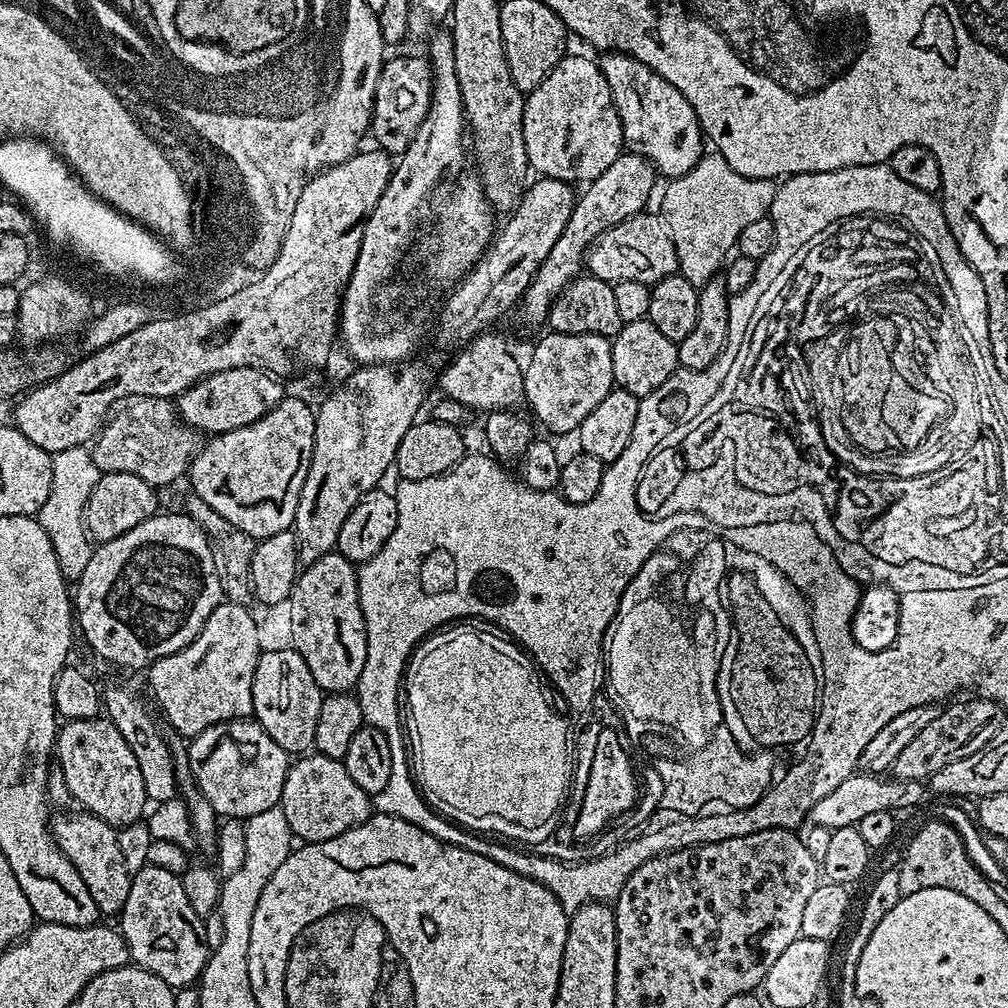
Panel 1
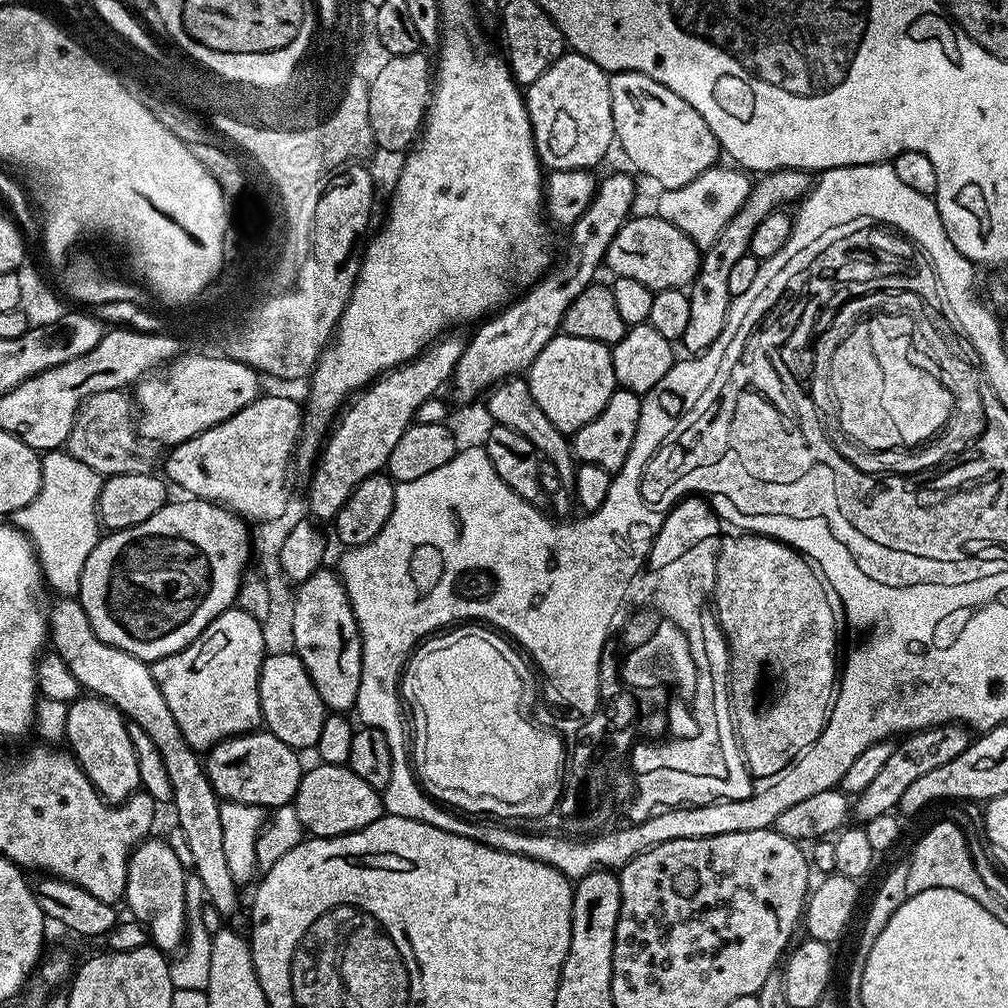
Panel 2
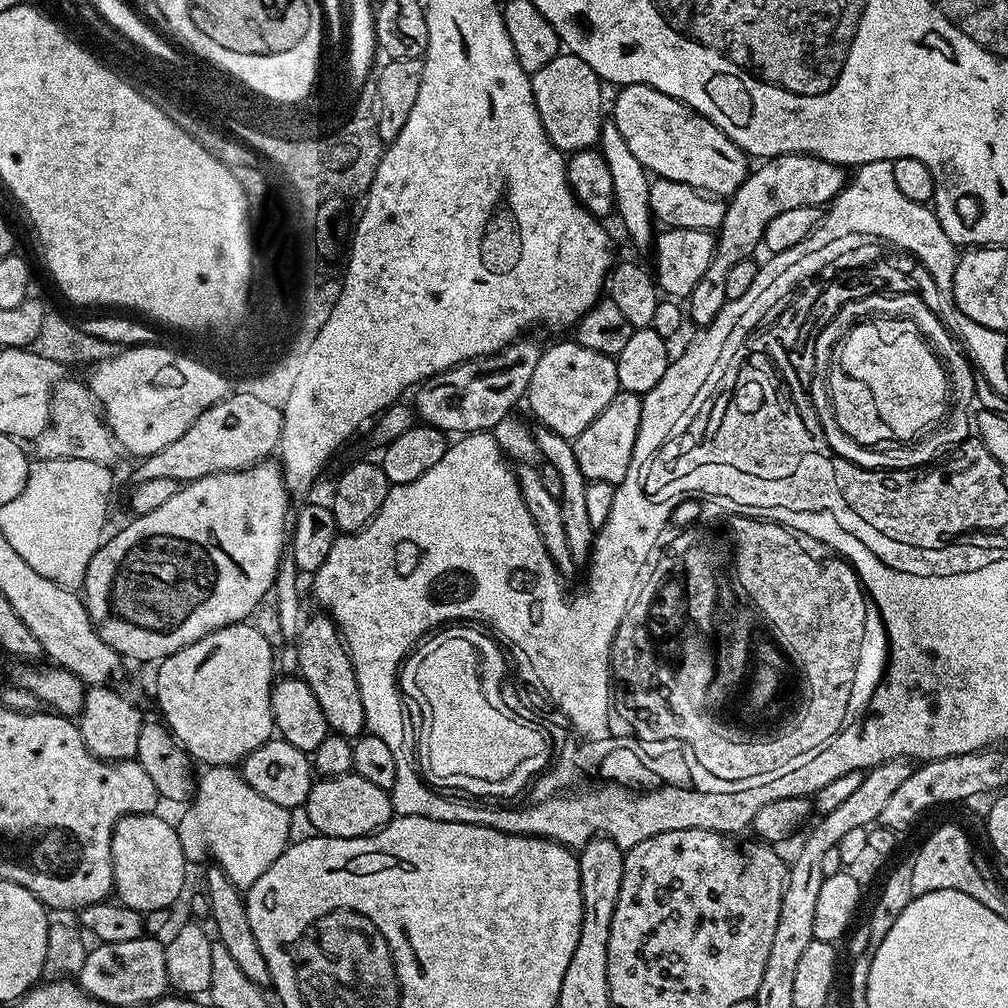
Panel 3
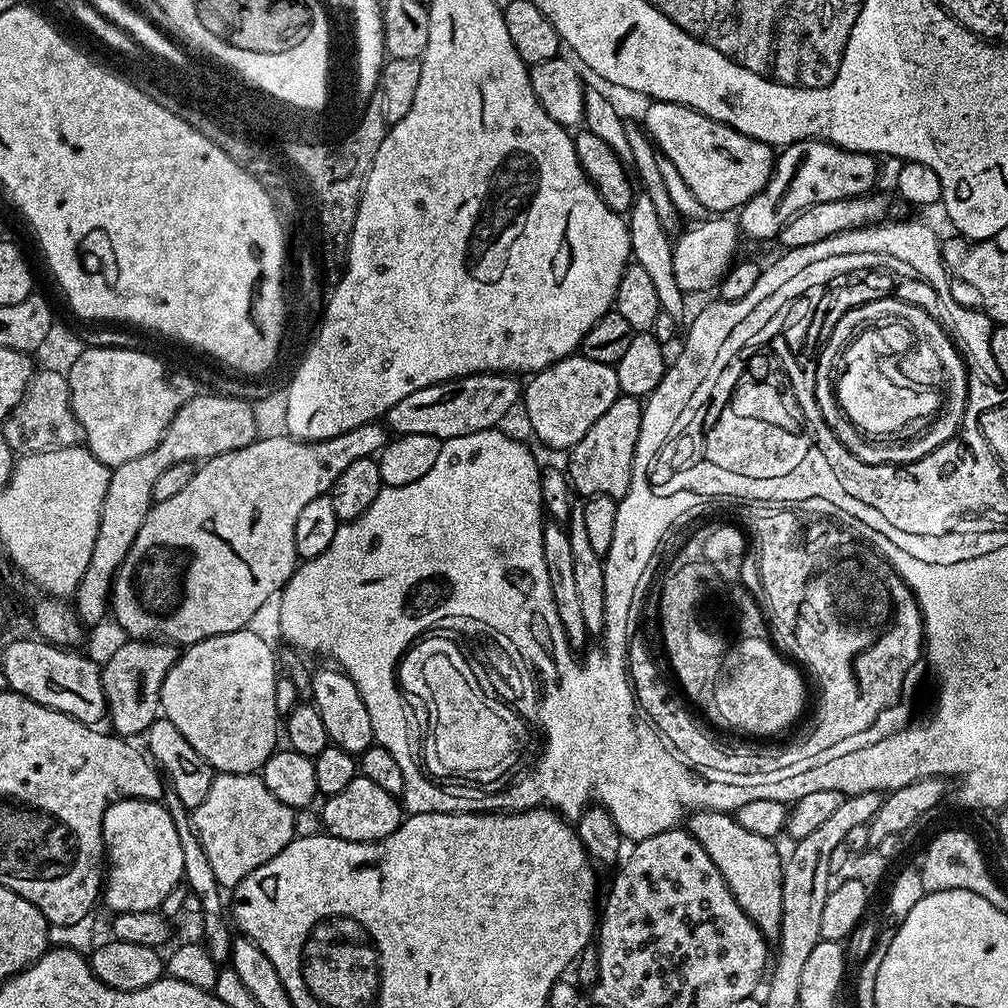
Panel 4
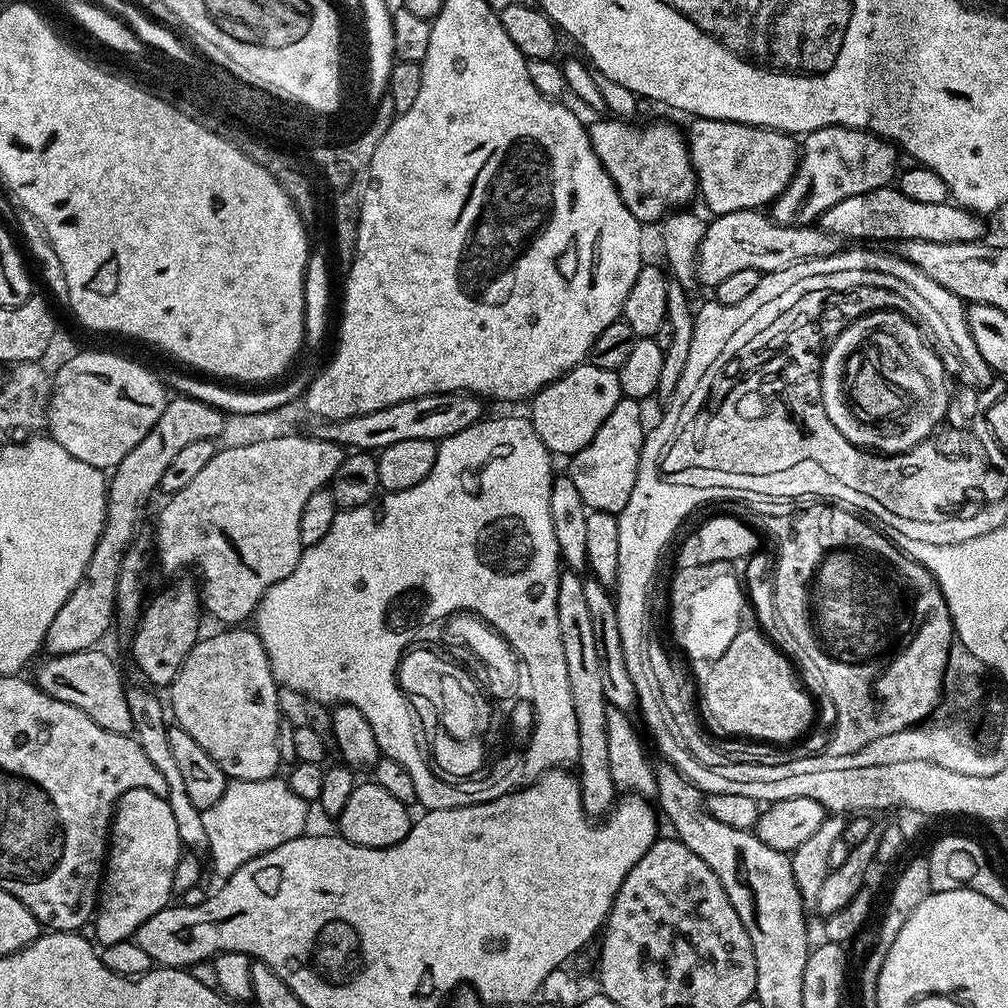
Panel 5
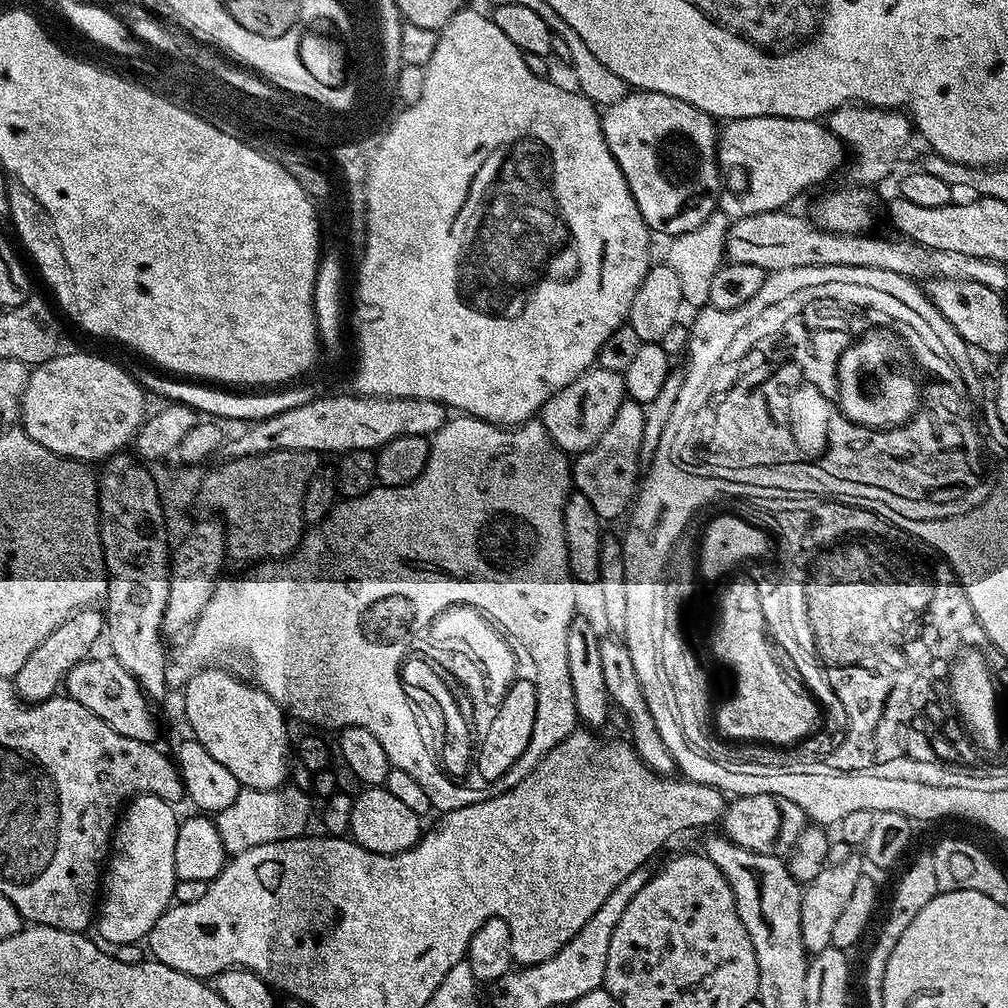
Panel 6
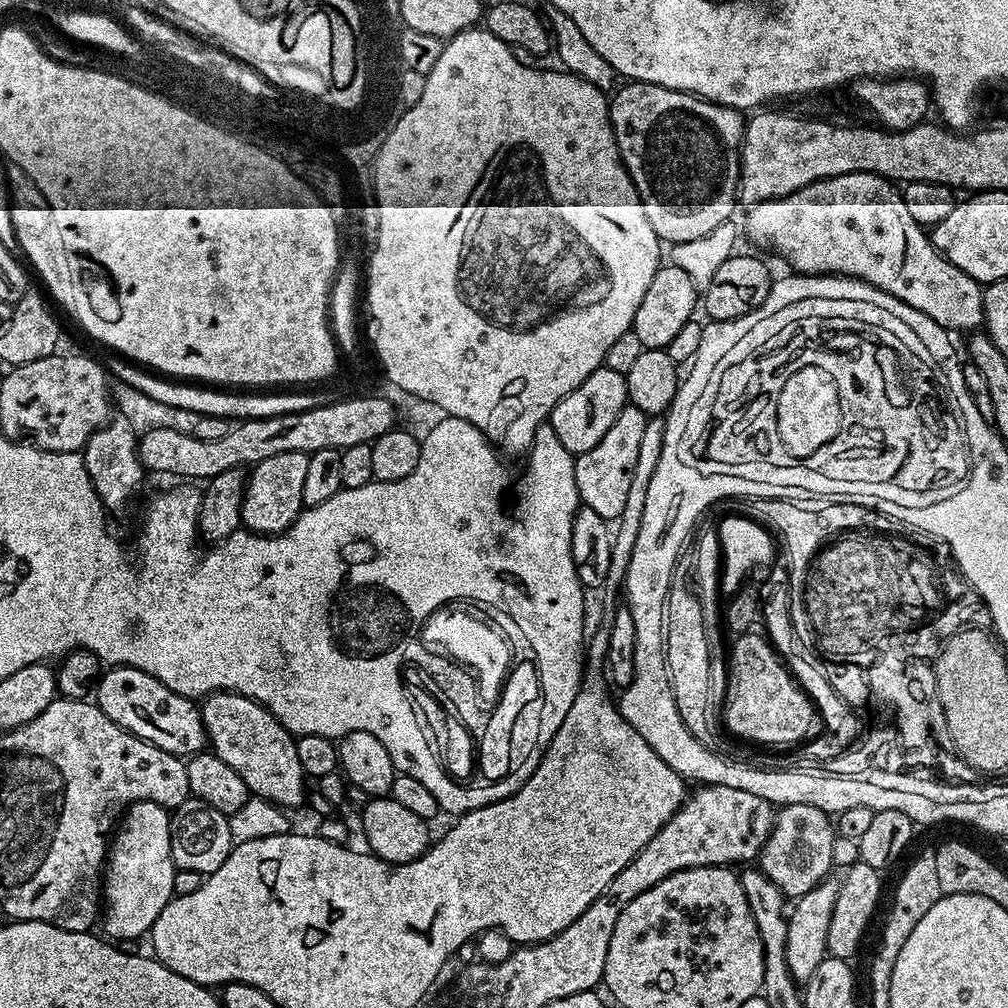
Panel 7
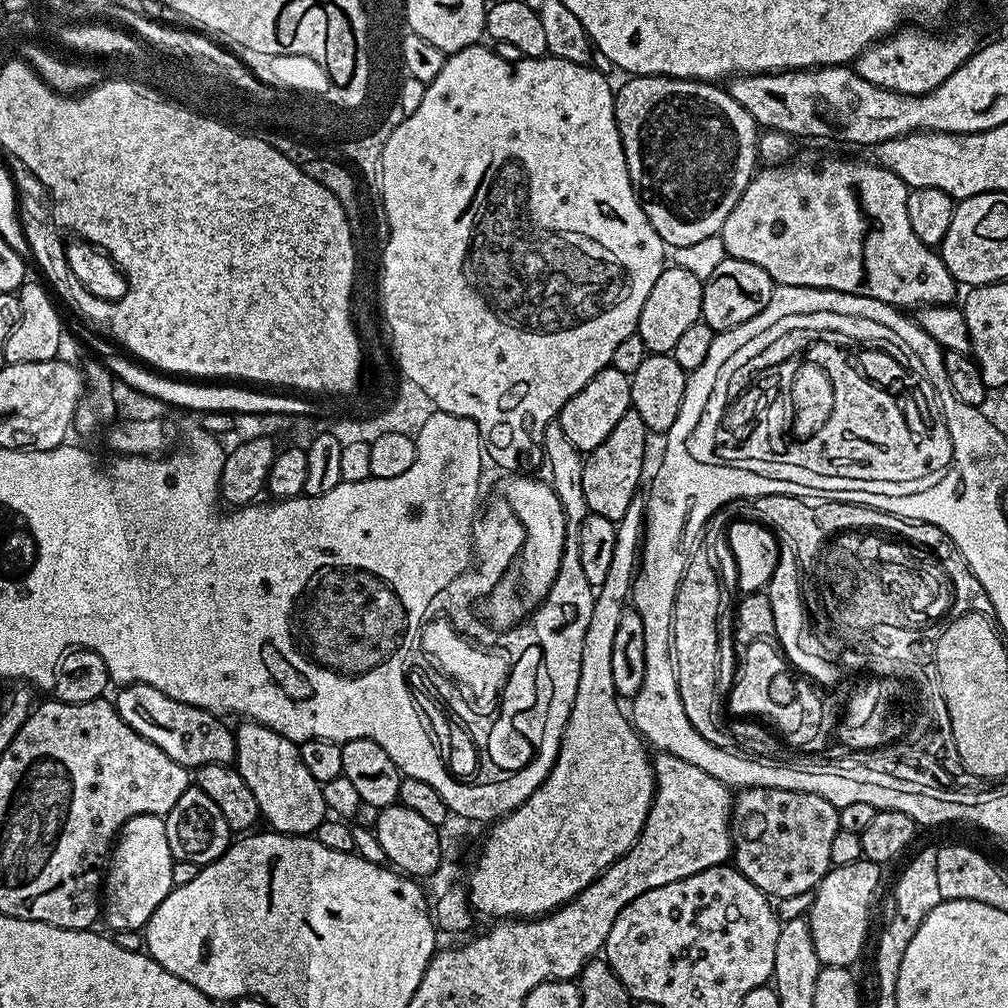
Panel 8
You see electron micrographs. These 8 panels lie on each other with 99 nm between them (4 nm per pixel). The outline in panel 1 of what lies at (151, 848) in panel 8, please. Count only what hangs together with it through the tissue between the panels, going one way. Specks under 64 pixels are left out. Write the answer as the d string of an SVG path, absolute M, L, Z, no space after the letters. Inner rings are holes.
M145 864L142 870L138 870L138 874L134 874L130 898L126 898L126 906L118 913L119 920L118 931L124 936L133 965L152 971L174 990L181 990L180 988L186 987L187 984L195 985L200 980L210 953L206 942L204 917L196 914L190 906L190 899L186 898L179 875L163 869L162 866Z

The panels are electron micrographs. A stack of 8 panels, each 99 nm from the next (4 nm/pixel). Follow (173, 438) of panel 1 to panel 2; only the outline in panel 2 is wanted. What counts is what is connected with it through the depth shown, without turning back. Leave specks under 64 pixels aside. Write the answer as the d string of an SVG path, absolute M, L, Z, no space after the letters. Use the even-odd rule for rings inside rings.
M115 388L90 394L90 398L82 402L68 435L66 451L78 458L80 464L85 464L89 472L95 472L97 477L107 478L149 471L153 466L147 447L149 445L142 439L134 419L133 397L127 391Z

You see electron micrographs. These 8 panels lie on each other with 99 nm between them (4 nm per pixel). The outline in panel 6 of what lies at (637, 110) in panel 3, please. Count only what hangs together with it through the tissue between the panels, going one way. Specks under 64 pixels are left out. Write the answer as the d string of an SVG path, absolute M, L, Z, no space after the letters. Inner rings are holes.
M759 116L758 118L738 118L727 121L718 132L718 159L721 169L733 168L744 175L744 185L740 192L721 191L718 201L719 211L725 212L733 221L759 212L779 212L787 209L795 196L803 194L807 188L823 182L841 168L846 160L846 145L820 120L795 120L781 116Z

